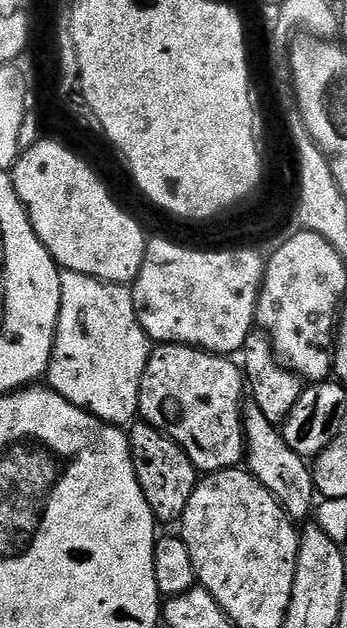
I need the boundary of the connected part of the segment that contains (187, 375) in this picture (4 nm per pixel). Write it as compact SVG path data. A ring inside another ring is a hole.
M156 344L140 383L138 416L180 445L203 475L236 468L245 457L243 373L231 361L230 356L206 353L192 345Z

